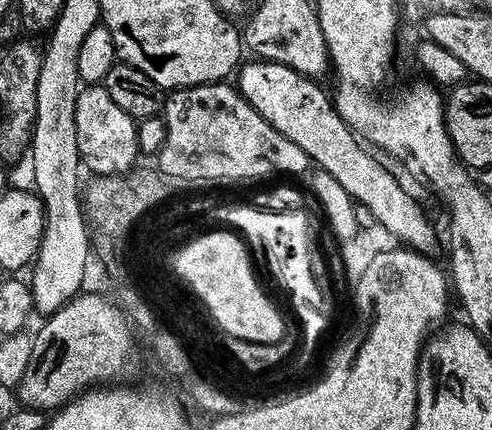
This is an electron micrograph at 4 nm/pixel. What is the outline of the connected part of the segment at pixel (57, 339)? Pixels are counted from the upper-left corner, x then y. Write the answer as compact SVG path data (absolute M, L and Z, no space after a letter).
M79 292L42 322L44 324L39 328L38 334L33 335L32 360L28 360L28 368L24 368L24 376L16 387L19 398L17 401L21 405L33 410L53 412L91 388L114 384L125 379L122 377L134 366L136 338L126 315L111 299L110 303L108 298L105 293Z

